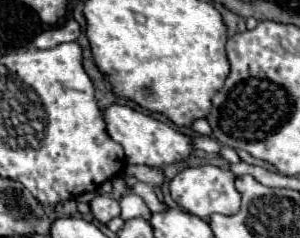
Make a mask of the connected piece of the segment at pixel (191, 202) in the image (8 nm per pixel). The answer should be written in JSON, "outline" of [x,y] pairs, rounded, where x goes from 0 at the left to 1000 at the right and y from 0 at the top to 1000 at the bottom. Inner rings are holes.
{"outline":[[[697,689],[630,697],[570,756],[570,824],[617,891],[663,908],[663,916],[690,916],[717,891],[777,908],[797,891],[797,866],[803,866],[803,807],[783,790],[783,756],[790,739],[757,706],[723,706]]]}

